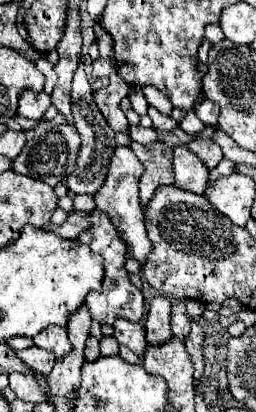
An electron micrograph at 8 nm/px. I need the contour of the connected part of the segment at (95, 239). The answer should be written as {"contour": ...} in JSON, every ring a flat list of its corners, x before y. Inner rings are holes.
{"contour":[[95,210,91,228,87,228,85,232,81,232,75,238,75,242,87,244,95,254,103,256,103,260,105,260,103,288,101,288,101,292,91,292,87,296,87,300,85,300,87,308,89,308,89,312,93,316,93,320,97,320,99,324,113,324,117,318,125,318,125,320,131,320,131,322,141,322,141,318,143,318,143,294,129,280,129,274,125,270,125,252,127,252,127,246,119,238,115,226,111,224,109,214]]}

